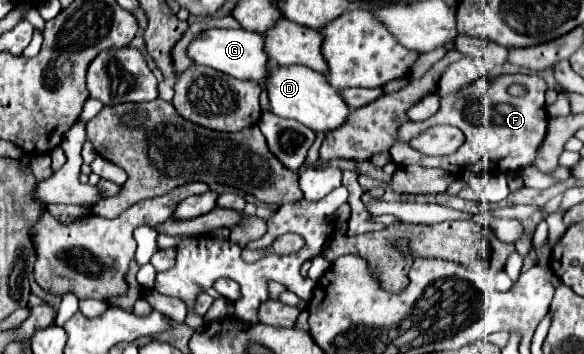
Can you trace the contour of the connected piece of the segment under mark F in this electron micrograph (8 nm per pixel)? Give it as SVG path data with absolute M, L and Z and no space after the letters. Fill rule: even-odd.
M500 75L496 79L492 79L488 83L486 93L480 97L480 89L478 85L472 85L464 91L460 91L454 97L454 105L452 105L452 95L450 97L442 97L440 99L440 111L420 123L404 123L400 127L398 133L398 143L390 149L392 161L402 167L402 165L422 165L422 167L440 167L450 171L452 175L462 173L462 167L468 165L476 165L482 159L488 159L490 163L494 163L496 167L500 167L504 173L518 173L526 167L534 167L536 161L536 151L540 149L546 133L548 133L548 121L544 119L544 109L542 109L542 77L536 75ZM512 83L520 83L526 87L526 95L524 97L512 97L508 93L508 87ZM480 117L488 117L486 121L480 121ZM434 125L454 125L460 127L466 141L462 143L462 147L450 155L442 155L442 157L430 157L430 155L422 155L416 149L412 149L408 145L410 139L418 137L422 131L434 127Z

